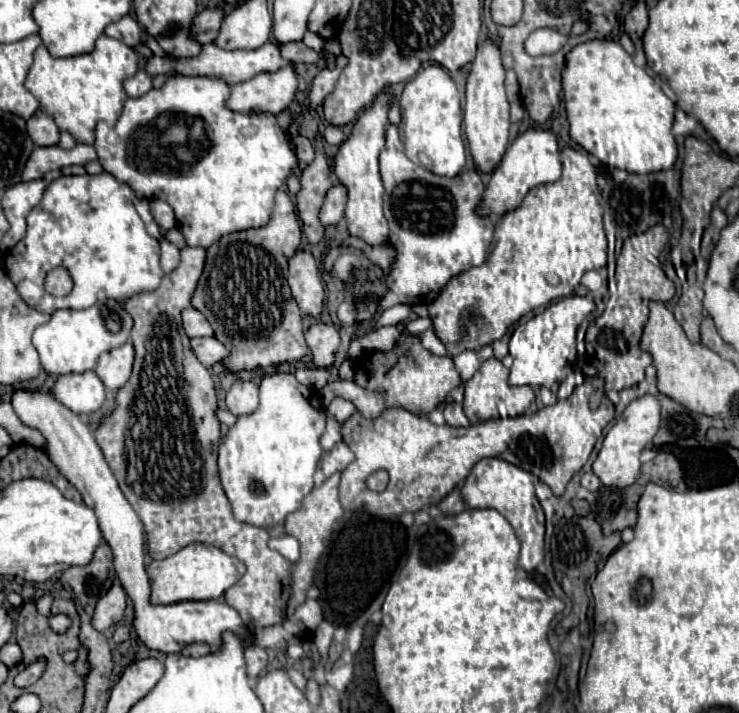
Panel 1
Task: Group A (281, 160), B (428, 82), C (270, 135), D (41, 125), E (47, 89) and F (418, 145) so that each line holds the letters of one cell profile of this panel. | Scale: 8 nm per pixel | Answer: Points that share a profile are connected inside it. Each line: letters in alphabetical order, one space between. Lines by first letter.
A C
B F
D
E

